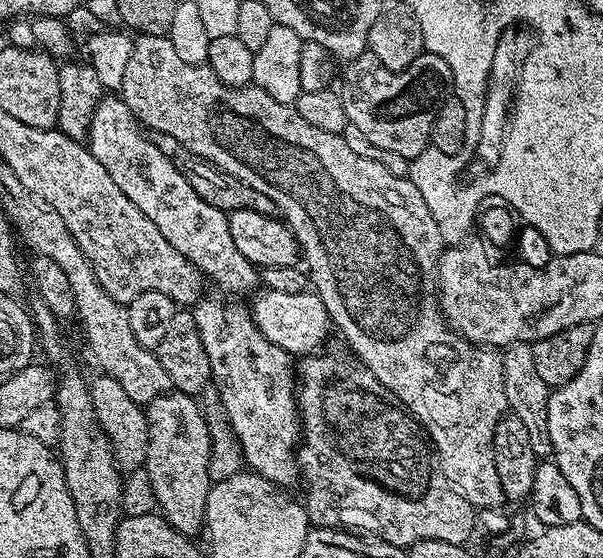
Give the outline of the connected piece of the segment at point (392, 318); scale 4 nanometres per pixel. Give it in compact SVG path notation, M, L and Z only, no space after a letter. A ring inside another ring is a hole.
M138 34L133 39L132 54L125 65L125 73L120 96L128 104L128 108L138 117L138 121L150 132L164 132L164 136L172 136L180 140L180 144L189 154L194 154L206 162L217 166L219 170L236 176L236 180L244 180L244 184L252 184L256 192L264 192L268 200L276 204L278 214L284 219L294 239L298 241L298 248L301 257L306 258L305 269L309 273L309 281L312 283L313 293L324 304L331 323L346 337L348 345L354 349L353 357L361 365L372 372L384 388L388 388L397 398L406 405L407 410L422 423L426 437L436 455L438 467L444 472L448 484L468 504L472 504L479 511L494 510L498 505L506 502L506 497L500 484L500 472L496 472L496 460L494 459L494 437L496 436L496 424L501 418L507 417L508 407L506 404L506 393L504 392L504 372L502 371L502 355L497 349L477 346L475 342L469 342L461 338L456 331L450 329L442 317L440 305L440 279L438 277L438 257L442 255L444 243L440 236L440 228L436 228L436 220L432 220L432 212L428 212L428 204L424 204L424 196L412 184L409 177L401 178L392 176L388 168L376 164L376 160L368 160L364 156L356 156L352 148L343 140L341 134L323 132L320 128L312 128L296 112L293 106L280 104L280 100L272 100L268 92L264 92L256 85L248 86L225 86L212 72L212 68L205 64L187 64L180 60L179 54L173 48L168 37L161 34Z

